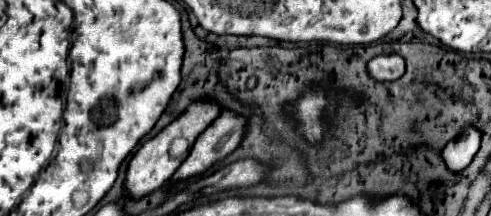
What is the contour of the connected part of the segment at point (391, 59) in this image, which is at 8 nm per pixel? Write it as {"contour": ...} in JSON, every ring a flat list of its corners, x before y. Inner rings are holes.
{"contour":[[380,55,368,63,368,71,378,81,392,81,404,73,404,65,402,55]]}

